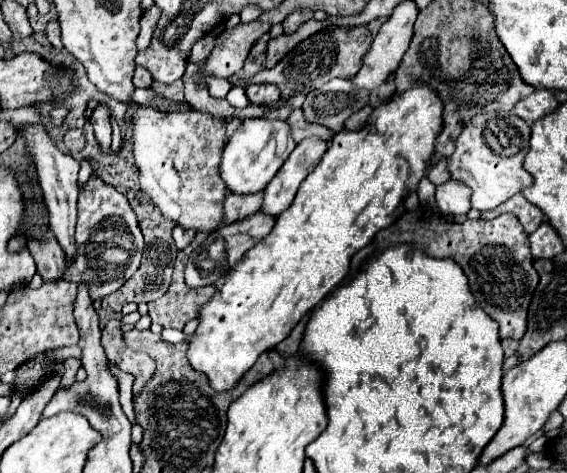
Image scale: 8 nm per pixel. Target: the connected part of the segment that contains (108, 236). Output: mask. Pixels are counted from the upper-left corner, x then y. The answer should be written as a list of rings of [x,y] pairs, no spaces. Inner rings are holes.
[[[90,176],[90,180],[80,186],[80,196],[78,196],[78,224],[76,224],[76,256],[72,262],[66,262],[64,268],[64,280],[76,282],[76,284],[86,284],[90,298],[92,300],[102,300],[118,290],[140,266],[142,260],[142,250],[144,250],[144,236],[138,226],[136,214],[128,204],[128,198],[118,192],[112,184],[106,184],[98,176]]]

